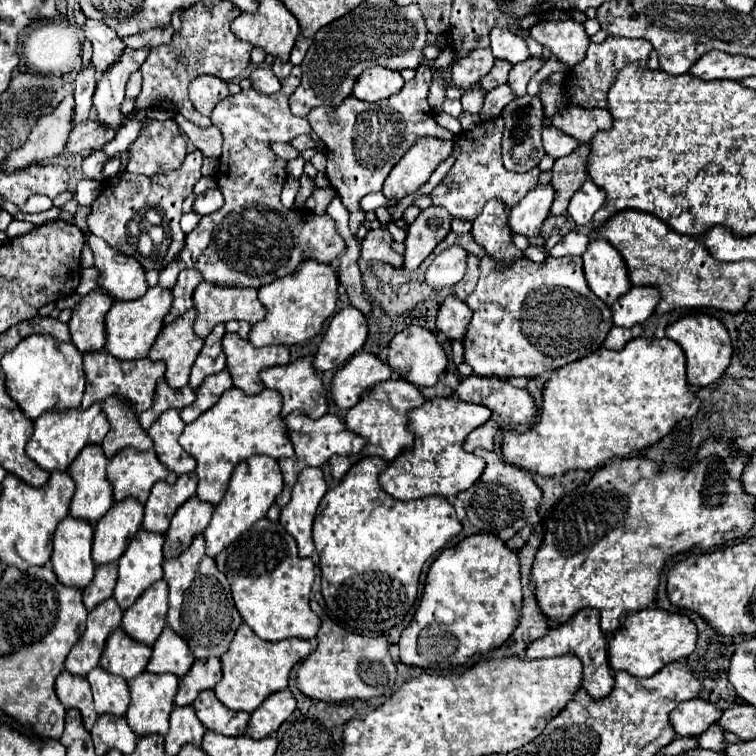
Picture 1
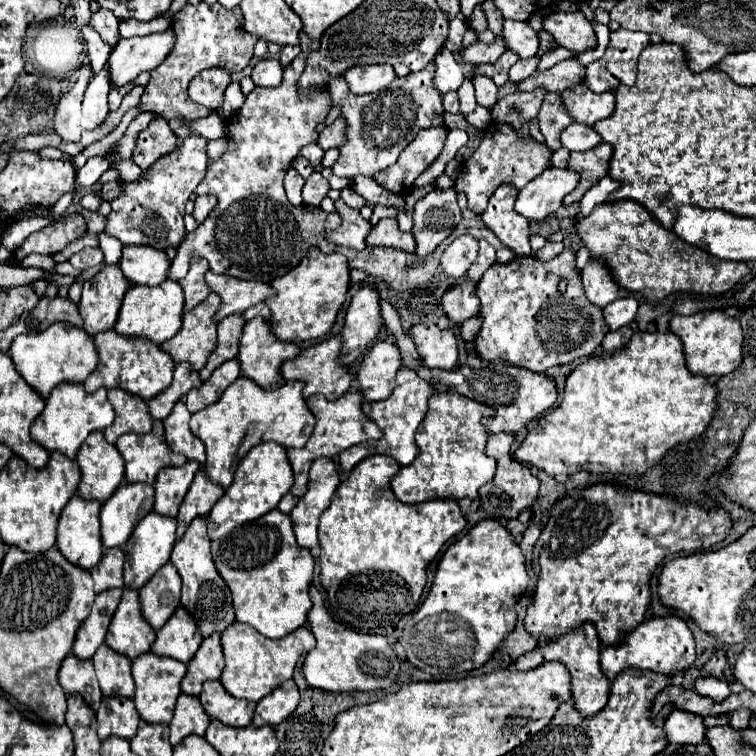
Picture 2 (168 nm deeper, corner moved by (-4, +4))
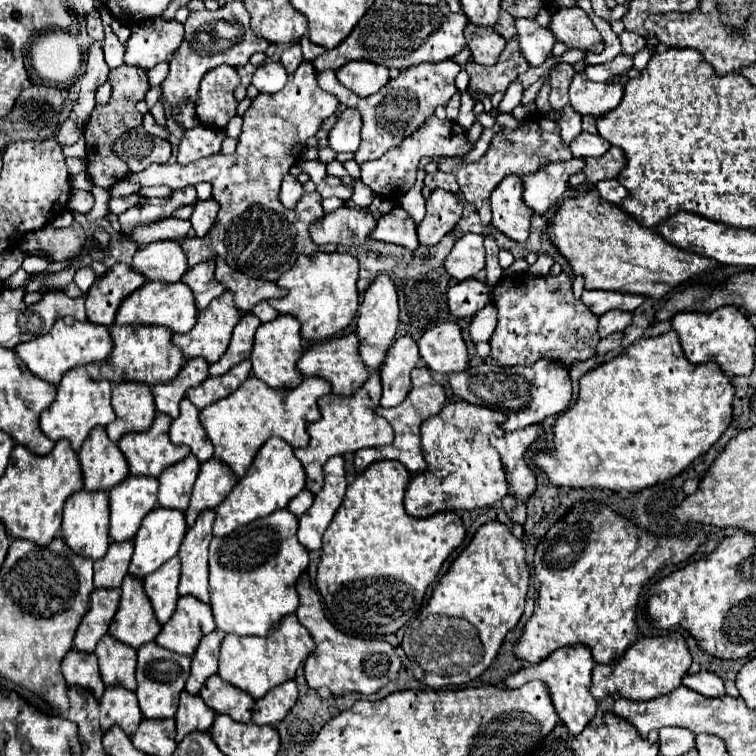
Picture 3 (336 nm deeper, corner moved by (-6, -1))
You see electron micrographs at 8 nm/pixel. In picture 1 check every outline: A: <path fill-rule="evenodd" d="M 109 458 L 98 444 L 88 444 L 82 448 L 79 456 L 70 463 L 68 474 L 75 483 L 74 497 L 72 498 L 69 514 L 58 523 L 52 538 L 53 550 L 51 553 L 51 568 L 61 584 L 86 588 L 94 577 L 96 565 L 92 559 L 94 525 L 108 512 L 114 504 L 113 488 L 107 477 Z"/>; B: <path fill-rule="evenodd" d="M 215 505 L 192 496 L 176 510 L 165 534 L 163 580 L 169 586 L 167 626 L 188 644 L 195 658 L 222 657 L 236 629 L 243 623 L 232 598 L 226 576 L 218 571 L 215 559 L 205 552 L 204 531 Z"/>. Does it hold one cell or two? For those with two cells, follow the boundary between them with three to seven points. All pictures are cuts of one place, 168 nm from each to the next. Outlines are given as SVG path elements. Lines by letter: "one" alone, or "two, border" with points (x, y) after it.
A: two, border (69, 514), (87, 519), (93, 526)
B: two, border (203, 533), (197, 534), (177, 555), (165, 560)

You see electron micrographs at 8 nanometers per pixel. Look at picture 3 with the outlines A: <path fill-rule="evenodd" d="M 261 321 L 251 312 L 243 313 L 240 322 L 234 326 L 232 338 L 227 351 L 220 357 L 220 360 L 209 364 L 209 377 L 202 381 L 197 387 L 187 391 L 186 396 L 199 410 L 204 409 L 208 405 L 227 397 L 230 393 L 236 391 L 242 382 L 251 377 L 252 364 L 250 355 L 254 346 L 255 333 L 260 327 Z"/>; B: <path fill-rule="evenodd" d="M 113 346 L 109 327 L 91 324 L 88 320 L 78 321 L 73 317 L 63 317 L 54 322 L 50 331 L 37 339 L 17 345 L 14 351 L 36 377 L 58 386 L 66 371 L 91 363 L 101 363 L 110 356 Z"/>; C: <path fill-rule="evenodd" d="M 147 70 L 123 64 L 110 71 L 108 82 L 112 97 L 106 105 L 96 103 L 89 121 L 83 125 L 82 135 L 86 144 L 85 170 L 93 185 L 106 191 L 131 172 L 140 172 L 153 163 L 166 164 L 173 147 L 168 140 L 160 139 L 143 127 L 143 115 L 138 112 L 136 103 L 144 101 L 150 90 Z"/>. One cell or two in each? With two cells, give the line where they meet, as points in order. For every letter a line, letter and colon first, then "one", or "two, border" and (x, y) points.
A: two, border (249, 358), (244, 358), (222, 374), (209, 376)
B: one
C: two, border (141, 124), (125, 131), (112, 145), (112, 150), (127, 165), (130, 172)

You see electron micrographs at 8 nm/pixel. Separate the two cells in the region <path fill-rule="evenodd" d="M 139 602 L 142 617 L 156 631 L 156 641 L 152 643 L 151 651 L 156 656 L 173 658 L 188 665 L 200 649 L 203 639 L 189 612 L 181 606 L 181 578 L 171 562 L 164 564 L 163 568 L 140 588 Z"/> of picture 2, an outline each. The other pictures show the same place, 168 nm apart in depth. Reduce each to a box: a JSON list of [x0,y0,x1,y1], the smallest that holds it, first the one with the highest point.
[[139,562,181,631],[151,605,202,665]]

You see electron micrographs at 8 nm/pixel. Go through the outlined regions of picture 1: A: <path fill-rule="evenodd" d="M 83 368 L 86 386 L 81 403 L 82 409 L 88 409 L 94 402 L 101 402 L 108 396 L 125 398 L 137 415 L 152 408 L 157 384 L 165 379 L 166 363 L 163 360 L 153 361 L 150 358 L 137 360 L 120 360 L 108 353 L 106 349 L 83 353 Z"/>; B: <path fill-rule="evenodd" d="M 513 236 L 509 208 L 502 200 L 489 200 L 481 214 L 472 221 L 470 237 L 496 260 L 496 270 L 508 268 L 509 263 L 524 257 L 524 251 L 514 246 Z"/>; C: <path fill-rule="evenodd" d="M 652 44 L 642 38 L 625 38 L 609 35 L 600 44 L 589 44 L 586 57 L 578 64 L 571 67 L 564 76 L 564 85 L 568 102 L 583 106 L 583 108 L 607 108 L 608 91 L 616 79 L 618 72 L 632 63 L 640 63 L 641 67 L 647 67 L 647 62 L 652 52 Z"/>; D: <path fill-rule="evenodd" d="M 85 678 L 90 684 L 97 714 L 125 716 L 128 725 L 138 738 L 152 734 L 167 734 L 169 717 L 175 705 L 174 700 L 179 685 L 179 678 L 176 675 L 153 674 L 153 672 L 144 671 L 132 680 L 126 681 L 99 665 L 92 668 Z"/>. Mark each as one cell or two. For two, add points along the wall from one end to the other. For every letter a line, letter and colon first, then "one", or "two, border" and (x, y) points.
A: one
B: one
C: one
D: two, border (127, 681), (130, 703), (125, 715)

